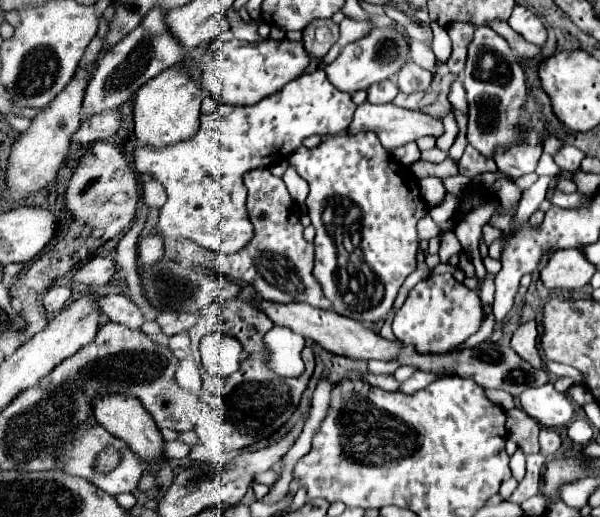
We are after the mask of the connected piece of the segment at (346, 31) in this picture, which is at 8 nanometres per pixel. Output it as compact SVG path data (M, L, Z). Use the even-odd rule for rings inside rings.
M348 18L342 20L342 24L340 24L340 38L338 38L338 42L330 48L330 52L324 56L322 62L324 62L324 64L334 62L336 56L338 56L338 52L340 52L346 44L350 44L350 42L366 36L372 28L374 28L374 26L368 24L368 22L352 22L352 20L348 20Z

